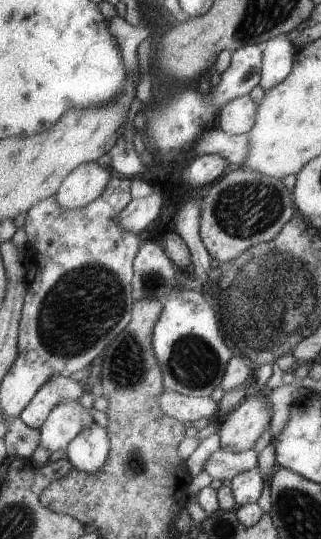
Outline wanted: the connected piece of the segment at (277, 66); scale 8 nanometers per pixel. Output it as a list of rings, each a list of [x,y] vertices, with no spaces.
[[[285,34],[270,37],[261,46],[261,69],[259,86],[263,91],[273,89],[287,77],[292,66],[292,57],[296,50],[293,42]]]

